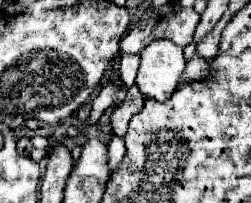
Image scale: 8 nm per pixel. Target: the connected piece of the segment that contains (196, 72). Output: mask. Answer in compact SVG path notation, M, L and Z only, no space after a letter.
M197 54L193 58L189 58L181 80L197 82L197 80L207 80L207 78L211 78L211 64L205 58L197 56Z

